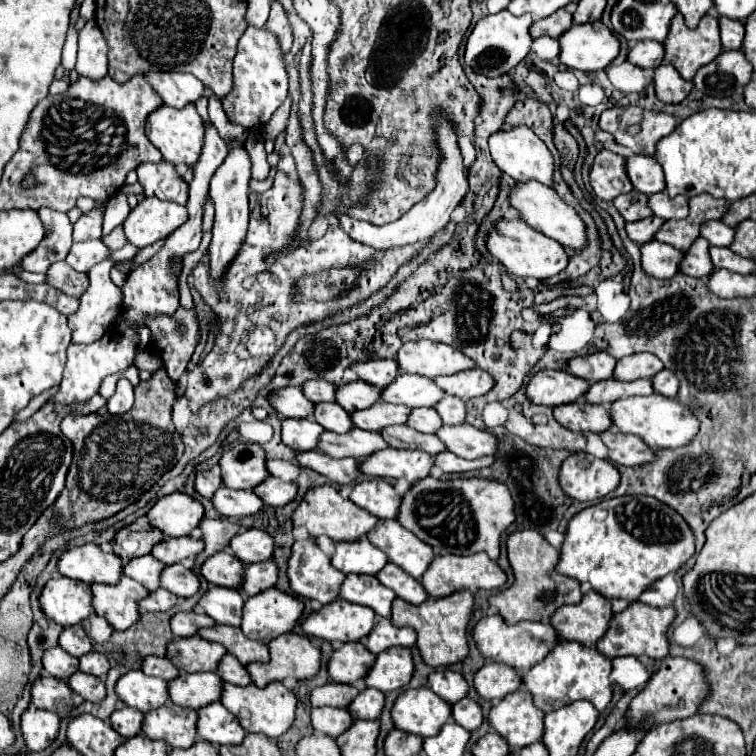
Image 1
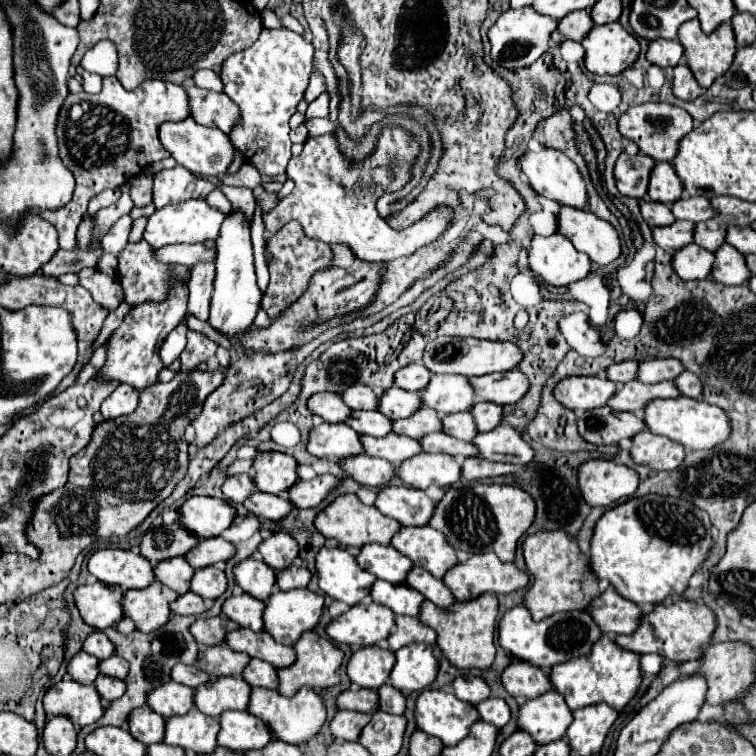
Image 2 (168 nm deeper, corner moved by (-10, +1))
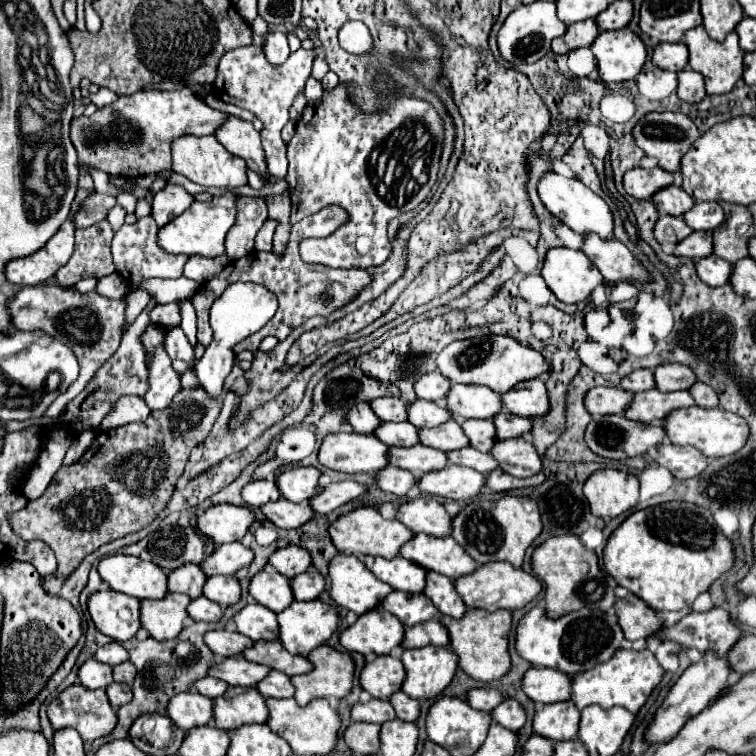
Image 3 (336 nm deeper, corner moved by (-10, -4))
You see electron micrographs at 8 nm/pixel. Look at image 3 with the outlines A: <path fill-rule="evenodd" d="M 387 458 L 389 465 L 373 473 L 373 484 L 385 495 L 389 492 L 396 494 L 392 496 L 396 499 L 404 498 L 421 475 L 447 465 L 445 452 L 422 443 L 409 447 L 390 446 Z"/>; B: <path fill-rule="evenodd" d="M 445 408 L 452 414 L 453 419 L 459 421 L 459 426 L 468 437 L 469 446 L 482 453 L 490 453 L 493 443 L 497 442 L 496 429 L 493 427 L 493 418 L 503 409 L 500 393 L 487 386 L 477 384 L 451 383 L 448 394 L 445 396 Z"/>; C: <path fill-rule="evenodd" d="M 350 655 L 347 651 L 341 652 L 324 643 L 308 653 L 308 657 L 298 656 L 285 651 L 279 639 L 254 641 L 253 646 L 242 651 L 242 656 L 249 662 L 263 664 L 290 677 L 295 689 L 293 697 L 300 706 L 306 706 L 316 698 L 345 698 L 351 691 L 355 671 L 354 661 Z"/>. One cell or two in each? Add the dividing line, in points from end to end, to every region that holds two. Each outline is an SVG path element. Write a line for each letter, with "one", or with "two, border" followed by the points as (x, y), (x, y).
A: two, border (389, 465), (407, 469), (418, 477)
B: two, border (490, 419), (468, 418), (460, 422)
C: two, border (307, 657), (312, 667), (305, 673), (294, 674), (290, 677)

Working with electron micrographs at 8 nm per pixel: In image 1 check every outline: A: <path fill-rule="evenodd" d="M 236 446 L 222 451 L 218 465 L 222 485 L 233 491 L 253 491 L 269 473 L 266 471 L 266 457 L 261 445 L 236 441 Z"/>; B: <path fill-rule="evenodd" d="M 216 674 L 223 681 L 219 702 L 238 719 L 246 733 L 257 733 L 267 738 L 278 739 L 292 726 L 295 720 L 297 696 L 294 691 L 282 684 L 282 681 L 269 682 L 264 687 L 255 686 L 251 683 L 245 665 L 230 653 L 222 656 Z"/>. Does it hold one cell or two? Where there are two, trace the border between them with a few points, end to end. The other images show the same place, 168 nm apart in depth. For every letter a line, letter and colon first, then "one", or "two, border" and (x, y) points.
A: one
B: two, border (223, 682), (228, 681), (235, 685), (251, 683)

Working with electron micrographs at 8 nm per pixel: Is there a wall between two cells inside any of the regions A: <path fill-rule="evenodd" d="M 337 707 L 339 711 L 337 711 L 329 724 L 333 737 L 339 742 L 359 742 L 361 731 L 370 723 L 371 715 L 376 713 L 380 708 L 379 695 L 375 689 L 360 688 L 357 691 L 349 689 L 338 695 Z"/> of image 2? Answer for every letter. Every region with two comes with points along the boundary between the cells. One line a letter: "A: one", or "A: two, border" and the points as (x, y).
A: two, border (339, 710), (346, 709), (366, 712), (370, 716)

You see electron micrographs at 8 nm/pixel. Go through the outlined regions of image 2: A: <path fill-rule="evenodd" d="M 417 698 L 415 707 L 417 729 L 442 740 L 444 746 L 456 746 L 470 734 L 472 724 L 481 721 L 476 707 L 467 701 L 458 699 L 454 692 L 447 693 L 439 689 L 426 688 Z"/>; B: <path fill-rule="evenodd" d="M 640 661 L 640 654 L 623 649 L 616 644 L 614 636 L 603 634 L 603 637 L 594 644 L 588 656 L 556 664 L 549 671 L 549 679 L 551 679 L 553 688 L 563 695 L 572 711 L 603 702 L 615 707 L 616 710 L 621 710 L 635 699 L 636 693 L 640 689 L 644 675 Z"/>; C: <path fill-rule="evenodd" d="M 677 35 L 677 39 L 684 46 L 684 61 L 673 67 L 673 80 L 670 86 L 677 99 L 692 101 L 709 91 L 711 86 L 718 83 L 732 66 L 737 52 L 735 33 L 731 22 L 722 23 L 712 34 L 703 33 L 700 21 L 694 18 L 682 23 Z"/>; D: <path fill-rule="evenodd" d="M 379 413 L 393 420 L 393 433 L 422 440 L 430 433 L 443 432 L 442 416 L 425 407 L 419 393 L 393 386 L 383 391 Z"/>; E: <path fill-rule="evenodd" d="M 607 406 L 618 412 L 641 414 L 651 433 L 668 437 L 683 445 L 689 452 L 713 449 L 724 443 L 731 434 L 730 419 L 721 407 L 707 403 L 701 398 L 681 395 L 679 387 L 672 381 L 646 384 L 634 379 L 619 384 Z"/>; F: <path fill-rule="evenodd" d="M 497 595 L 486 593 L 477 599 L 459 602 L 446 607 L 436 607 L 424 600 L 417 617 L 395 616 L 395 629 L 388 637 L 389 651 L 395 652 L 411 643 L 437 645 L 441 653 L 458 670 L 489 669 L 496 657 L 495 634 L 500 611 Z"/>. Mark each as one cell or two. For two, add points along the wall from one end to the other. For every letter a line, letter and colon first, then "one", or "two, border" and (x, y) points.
A: one
B: one
C: two, border (684, 61), (695, 80), (701, 86), (709, 89)
D: two, border (424, 407), (421, 407), (407, 417), (393, 420)
E: two, border (680, 396), (654, 398), (645, 406), (642, 414)
F: two, border (419, 616), (419, 619), (436, 633), (435, 644)

